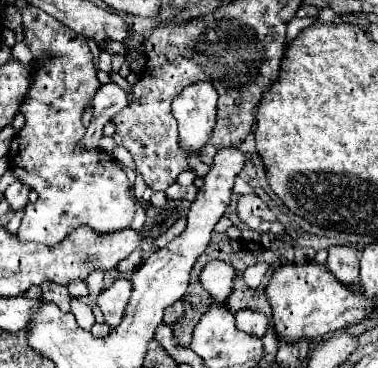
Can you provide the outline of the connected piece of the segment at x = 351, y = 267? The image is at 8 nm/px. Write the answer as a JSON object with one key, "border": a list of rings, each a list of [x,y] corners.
{"border":[[[331,246],[327,268],[335,274],[337,280],[347,284],[353,290],[361,290],[359,286],[359,252],[353,246]]]}

